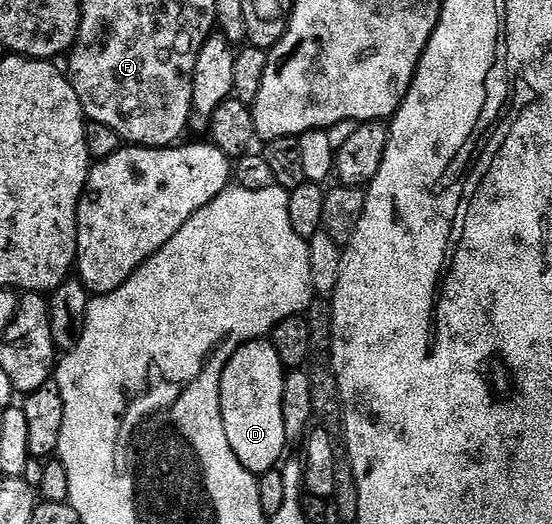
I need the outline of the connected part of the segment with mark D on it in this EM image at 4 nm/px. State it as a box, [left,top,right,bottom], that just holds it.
[219,340,287,476]

